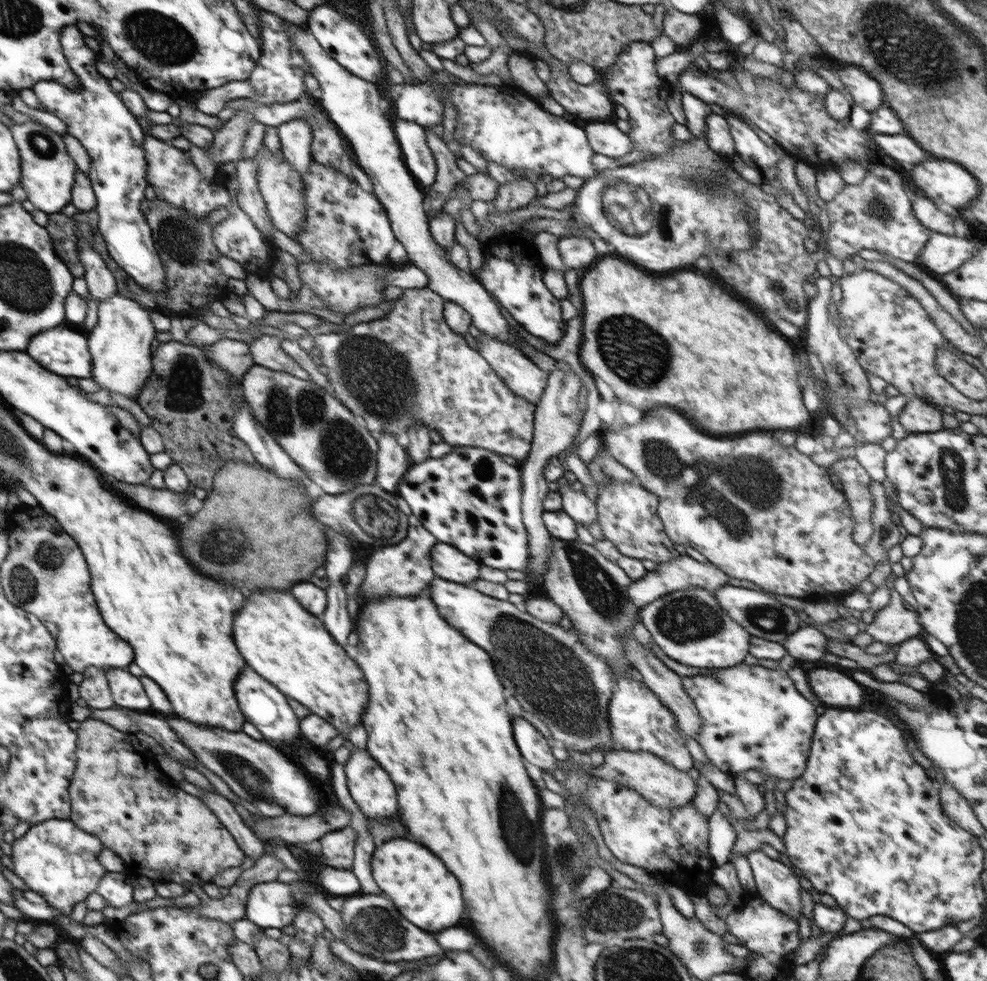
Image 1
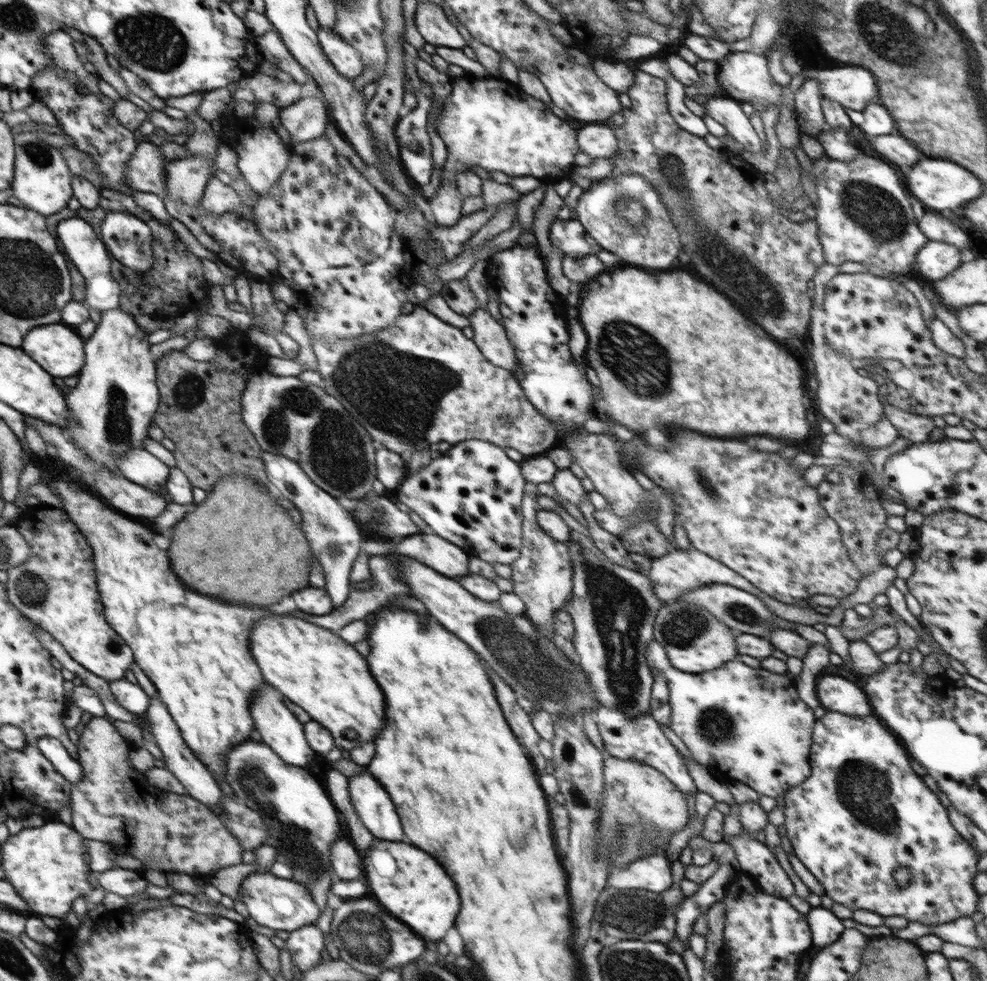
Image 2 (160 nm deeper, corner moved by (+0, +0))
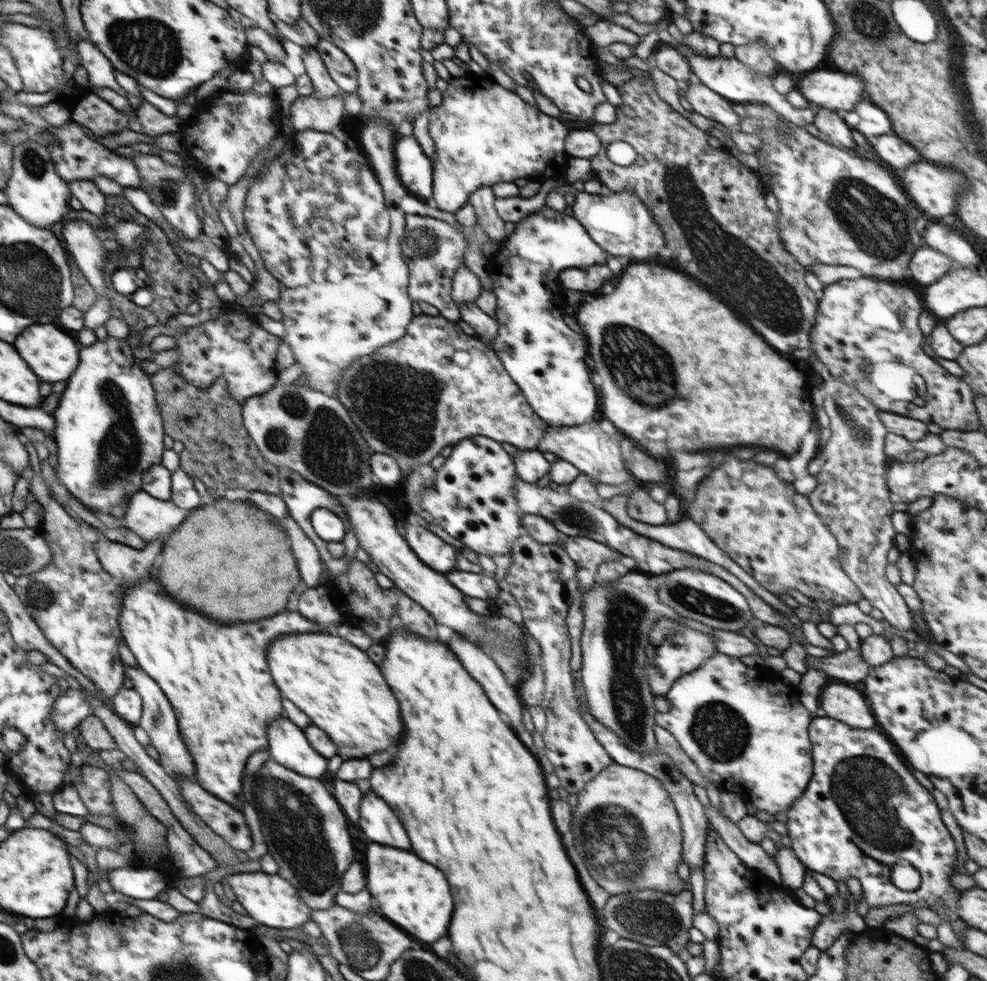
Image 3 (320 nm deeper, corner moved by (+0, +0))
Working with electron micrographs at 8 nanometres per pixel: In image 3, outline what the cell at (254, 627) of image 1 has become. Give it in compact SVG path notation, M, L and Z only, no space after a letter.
M298 632L296 634L292 634L292 636L288 636L288 638L278 638L276 642L272 642L272 646L267 650L267 661L268 666L270 666L270 674L276 683L276 686L282 690L282 694L284 694L284 698L288 698L288 700L292 700L294 704L307 714L311 718L311 724L318 726L321 728L332 738L332 742L336 744L336 748L338 748L338 756L342 756L342 759L350 760L351 758L364 758L368 759L368 756L372 756L374 752L384 752L384 750L388 750L388 748L392 748L392 746L396 746L398 742L400 742L400 738L402 738L402 716L400 716L400 706L398 706L398 700L396 700L396 696L394 696L394 692L388 688L388 684L384 682L384 678L382 678L382 674L380 674L380 668L375 664L371 659L368 658L365 651L356 648L351 642L344 640L341 636L336 636L334 633L330 632L320 632L320 633L312 633L305 632L302 634Z

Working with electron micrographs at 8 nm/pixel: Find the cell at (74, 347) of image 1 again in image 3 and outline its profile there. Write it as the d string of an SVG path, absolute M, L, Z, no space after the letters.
M40 324L40 326L28 326L28 330L24 330L16 340L14 346L18 350L18 354L28 362L28 366L32 368L32 372L42 380L42 382L62 382L68 380L72 376L72 372L76 370L79 363L79 352L81 345L76 344L74 338L64 334L62 330L58 330L52 324Z

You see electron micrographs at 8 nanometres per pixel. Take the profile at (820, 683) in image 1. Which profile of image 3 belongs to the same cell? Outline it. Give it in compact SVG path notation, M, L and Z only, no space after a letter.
M840 681L828 684L823 688L820 706L826 711L826 716L836 718L852 728L877 728L877 720L866 696L854 685Z

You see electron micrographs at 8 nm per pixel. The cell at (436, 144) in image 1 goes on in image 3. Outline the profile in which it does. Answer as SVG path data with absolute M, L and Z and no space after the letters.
M481 186L471 194L469 203L474 207L477 223L491 239L499 241L505 238L505 220L499 215L495 208L496 197L488 186Z

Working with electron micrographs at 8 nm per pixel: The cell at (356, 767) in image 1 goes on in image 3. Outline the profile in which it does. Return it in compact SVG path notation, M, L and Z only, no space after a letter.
M374 792L362 798L359 822L368 840L384 846L396 846L400 850L410 850L410 840L404 826L390 810L390 806L386 806L384 800L380 800Z

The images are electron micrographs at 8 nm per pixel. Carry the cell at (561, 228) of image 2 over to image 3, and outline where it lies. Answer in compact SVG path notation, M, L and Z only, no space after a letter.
M544 205L542 208L526 215L515 224L515 229L506 239L506 243L490 256L494 260L490 268L493 280L493 292L497 295L496 321L499 324L493 350L502 361L510 378L521 388L532 410L549 426L574 426L584 424L598 416L597 390L590 380L590 370L584 361L587 346L584 336L572 331L564 322L566 302L560 300L567 290L558 288L559 275L568 268L588 268L592 264L604 264L608 260L606 252L588 234L588 231L573 215L557 211Z

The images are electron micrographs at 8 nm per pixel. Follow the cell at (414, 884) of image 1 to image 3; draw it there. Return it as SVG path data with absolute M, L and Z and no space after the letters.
M370 844L366 848L366 878L368 892L392 924L400 926L422 942L436 942L446 936L454 904L448 882L444 874L436 870L436 866L430 866L428 862L406 850Z

